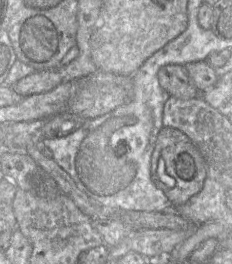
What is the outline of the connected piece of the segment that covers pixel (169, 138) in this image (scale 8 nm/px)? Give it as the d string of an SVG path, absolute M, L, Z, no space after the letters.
M163 127L159 132L151 156L151 179L171 204L179 207L199 193L208 175L207 165L196 146L181 131Z

